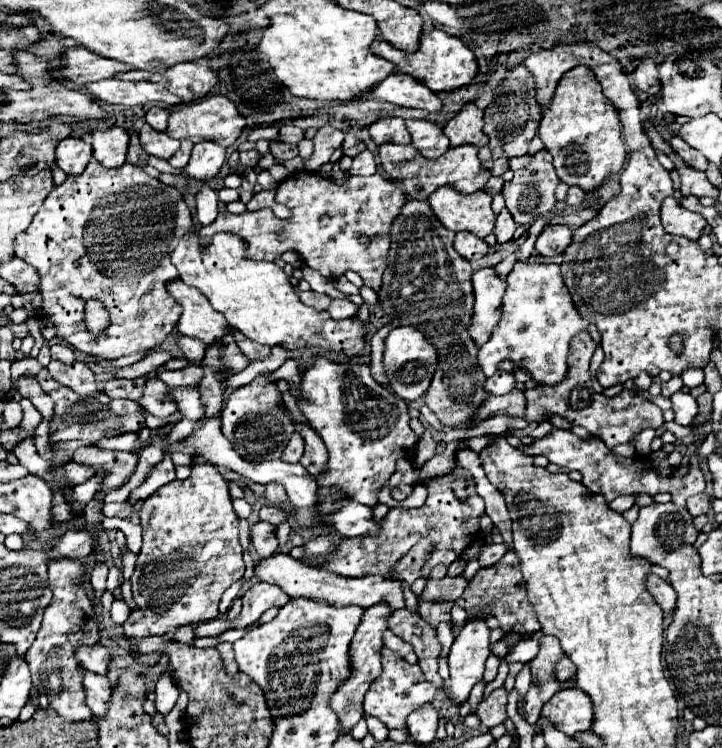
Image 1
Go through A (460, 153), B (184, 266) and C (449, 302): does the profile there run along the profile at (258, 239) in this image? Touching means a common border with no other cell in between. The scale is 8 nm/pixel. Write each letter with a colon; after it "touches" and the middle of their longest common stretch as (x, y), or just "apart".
A: touches (397, 185)
B: touches (233, 236)
C: touches (389, 245)

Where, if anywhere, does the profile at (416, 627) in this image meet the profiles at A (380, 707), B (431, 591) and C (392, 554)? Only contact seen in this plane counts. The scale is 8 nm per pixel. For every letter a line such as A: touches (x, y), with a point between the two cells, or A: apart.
A: touches (425, 677)
B: apart
C: apart

